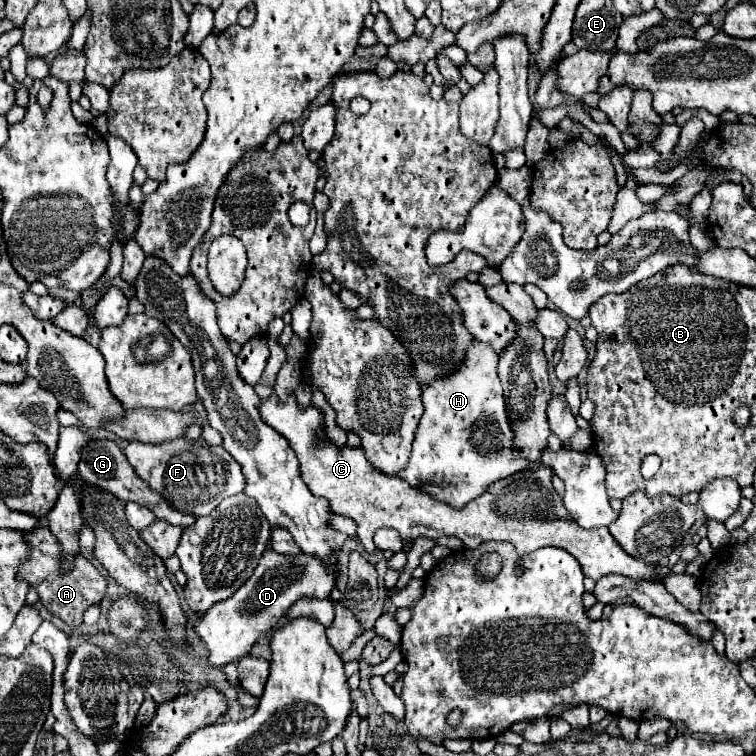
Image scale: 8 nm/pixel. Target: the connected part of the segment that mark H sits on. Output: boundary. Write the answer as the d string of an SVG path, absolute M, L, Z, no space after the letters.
M474 340L474 346L466 352L462 370L450 374L450 378L438 378L438 382L424 388L422 394L424 414L412 444L410 466L402 470L402 478L434 498L452 502L456 508L484 494L492 482L526 470L526 460L514 458L512 454L512 430L502 402L496 364L498 356L494 350Z

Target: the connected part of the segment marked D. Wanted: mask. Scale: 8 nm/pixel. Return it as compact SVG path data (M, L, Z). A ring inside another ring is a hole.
M274 550L262 554L254 574L238 588L228 600L214 604L206 610L194 624L196 634L206 642L212 666L224 666L228 662L240 660L252 648L252 644L270 628L278 624L288 606L292 606L300 596L326 598L334 590L334 578L328 574L326 566L318 558L308 558L300 554L298 558L286 558Z

